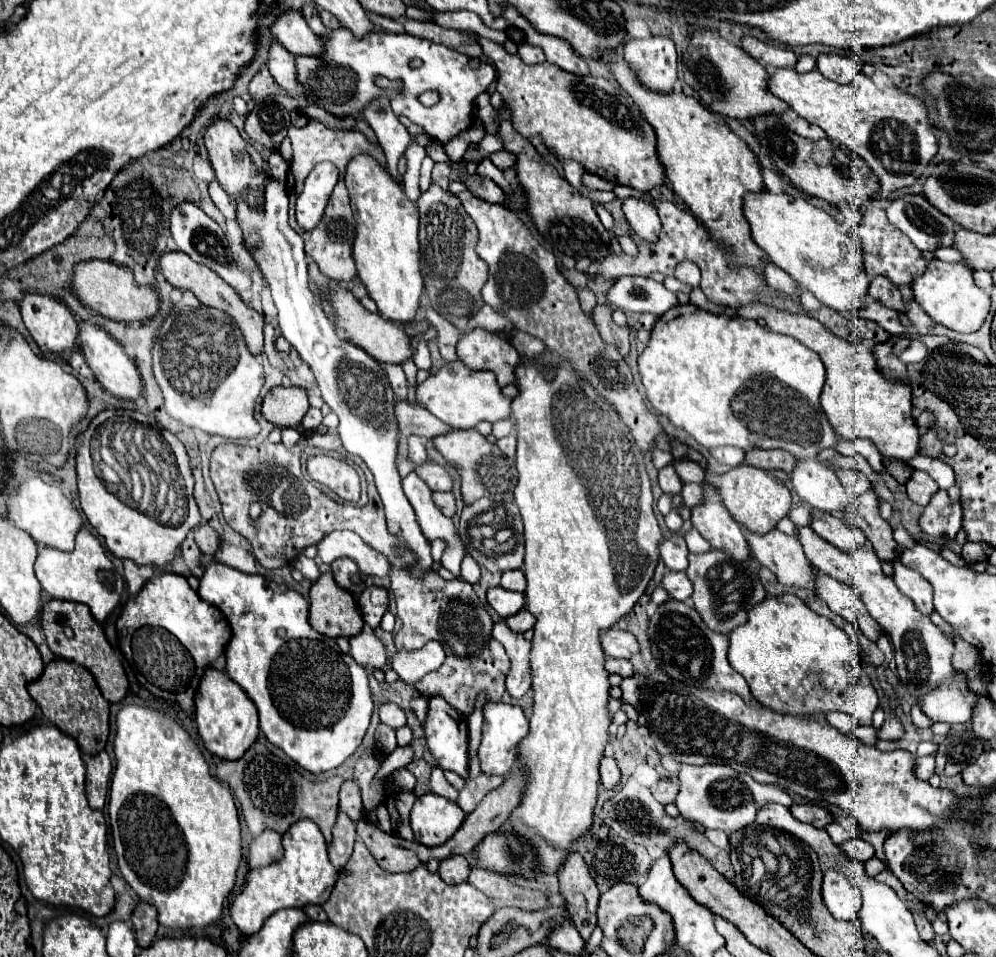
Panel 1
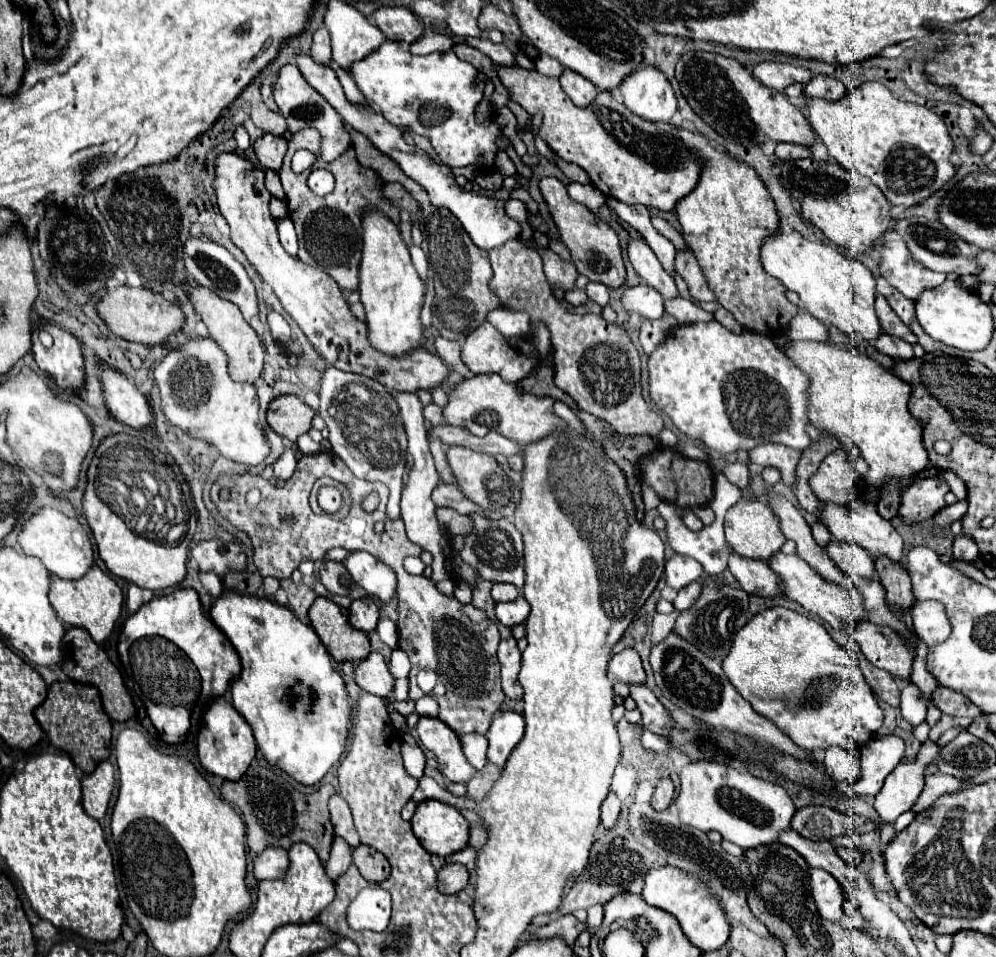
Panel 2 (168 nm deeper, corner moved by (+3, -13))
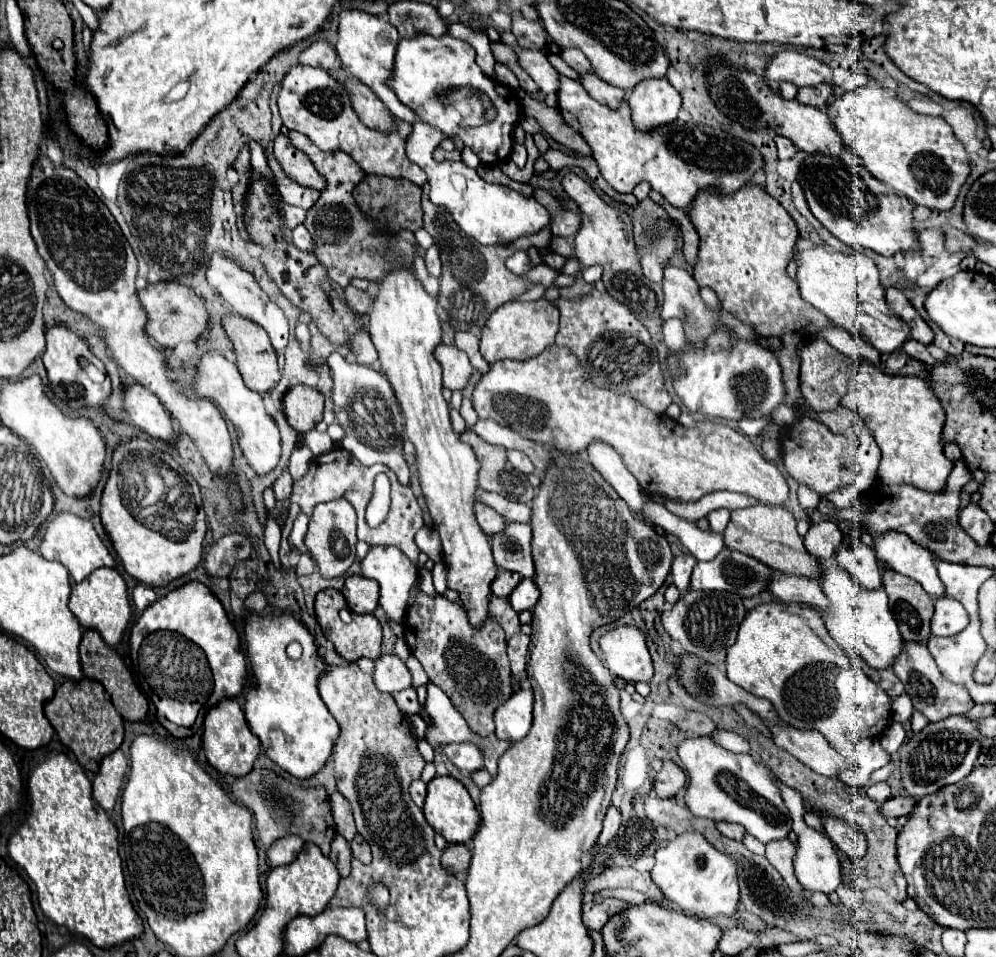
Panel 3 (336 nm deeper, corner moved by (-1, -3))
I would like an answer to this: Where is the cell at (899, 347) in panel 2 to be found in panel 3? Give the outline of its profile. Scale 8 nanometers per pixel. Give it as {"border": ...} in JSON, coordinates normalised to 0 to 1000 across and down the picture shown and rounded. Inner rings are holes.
{"border":[[[909,355],[907,368],[911,368],[915,374],[921,374],[921,376],[929,378],[931,382],[937,382],[937,380],[941,378],[941,376],[931,368],[931,364],[929,364],[925,357],[921,357],[921,355]]]}

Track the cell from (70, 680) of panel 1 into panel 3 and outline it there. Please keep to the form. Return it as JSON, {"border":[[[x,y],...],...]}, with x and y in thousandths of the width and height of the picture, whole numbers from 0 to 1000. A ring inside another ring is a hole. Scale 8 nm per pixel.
{"border":[[[65,711],[45,736],[45,748],[57,763],[59,773],[73,784],[77,796],[89,807],[97,807],[101,794],[115,786],[123,775],[123,750],[117,746],[111,727],[97,711]]]}

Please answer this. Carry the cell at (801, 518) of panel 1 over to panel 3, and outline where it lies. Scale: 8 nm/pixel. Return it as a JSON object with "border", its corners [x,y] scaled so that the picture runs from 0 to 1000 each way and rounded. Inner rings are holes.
{"border":[[[820,545],[814,548],[810,560],[808,560],[808,573],[814,577],[814,581],[822,585],[830,585],[838,581],[838,575],[844,568],[844,556],[840,548],[836,545]]]}

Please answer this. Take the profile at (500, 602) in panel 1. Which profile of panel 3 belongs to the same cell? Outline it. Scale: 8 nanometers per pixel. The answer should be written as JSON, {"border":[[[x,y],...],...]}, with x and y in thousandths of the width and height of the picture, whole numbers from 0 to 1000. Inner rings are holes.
{"border":[[[525,604],[519,610],[517,619],[513,619],[513,623],[511,623],[511,629],[513,629],[513,633],[515,633],[517,639],[535,637],[535,633],[539,631],[539,627],[541,627],[541,617],[539,617],[537,608],[529,606],[529,604]]]}

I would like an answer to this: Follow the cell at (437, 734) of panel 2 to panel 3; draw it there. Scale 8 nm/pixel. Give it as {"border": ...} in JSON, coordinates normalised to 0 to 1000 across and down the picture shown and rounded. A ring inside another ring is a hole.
{"border":[[[447,777],[445,786],[461,805],[477,807],[485,803],[485,788],[475,777]]]}

